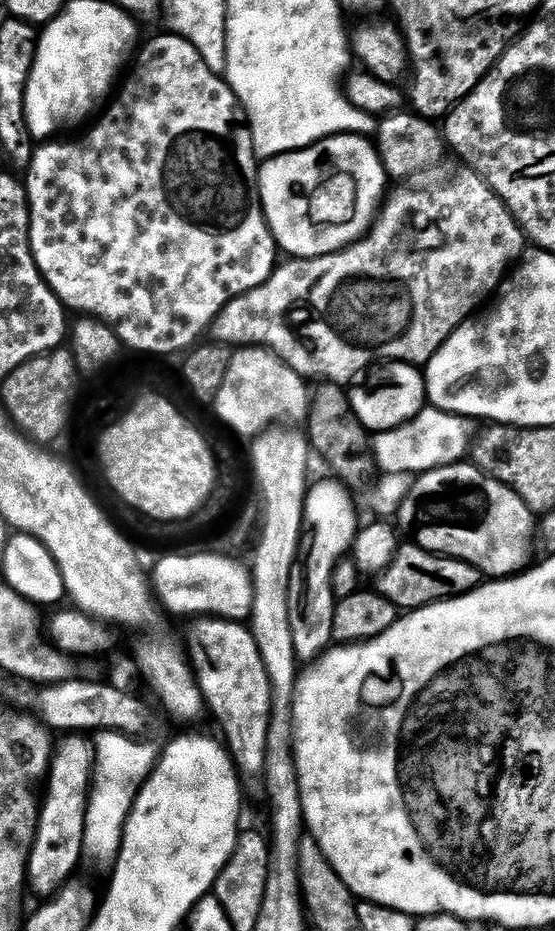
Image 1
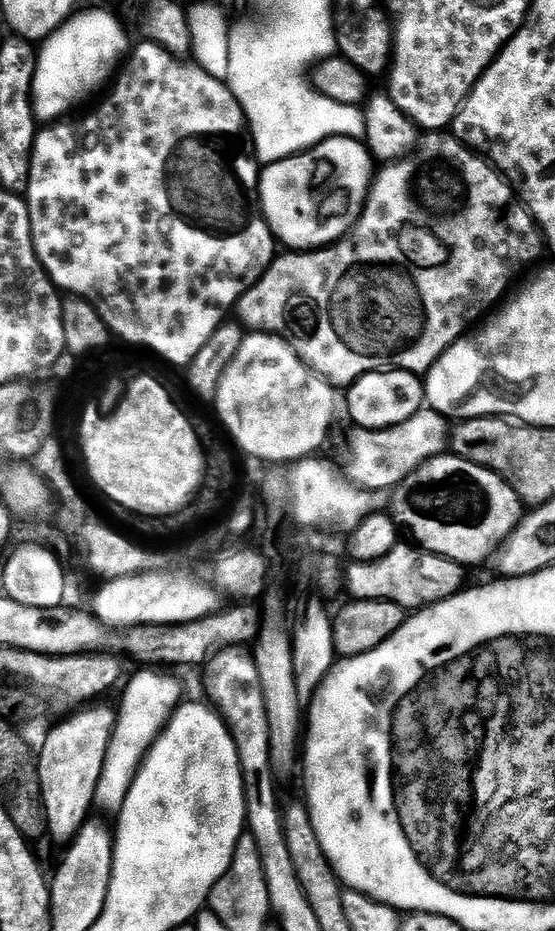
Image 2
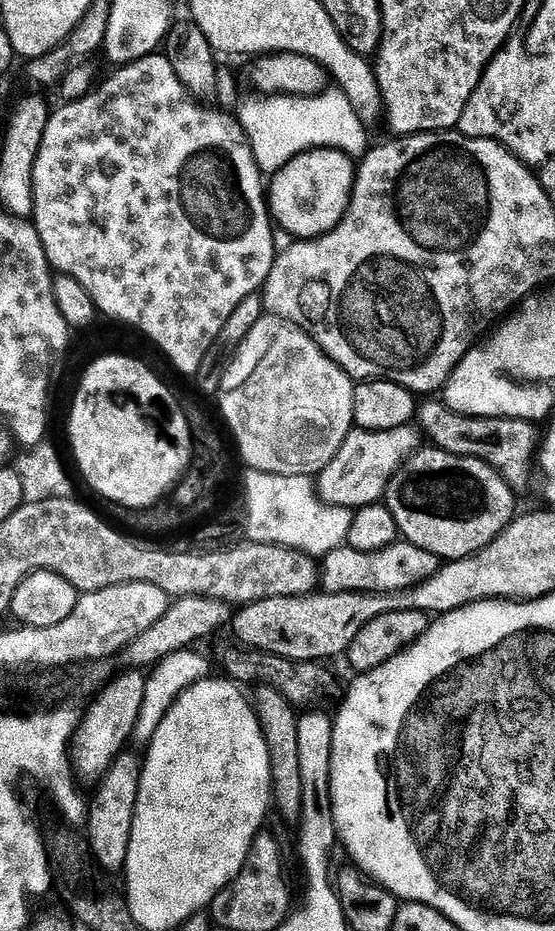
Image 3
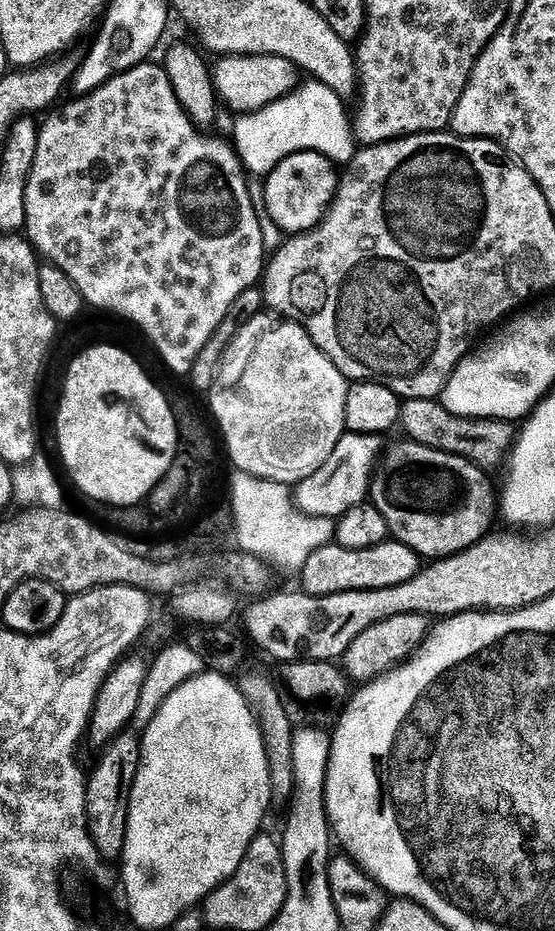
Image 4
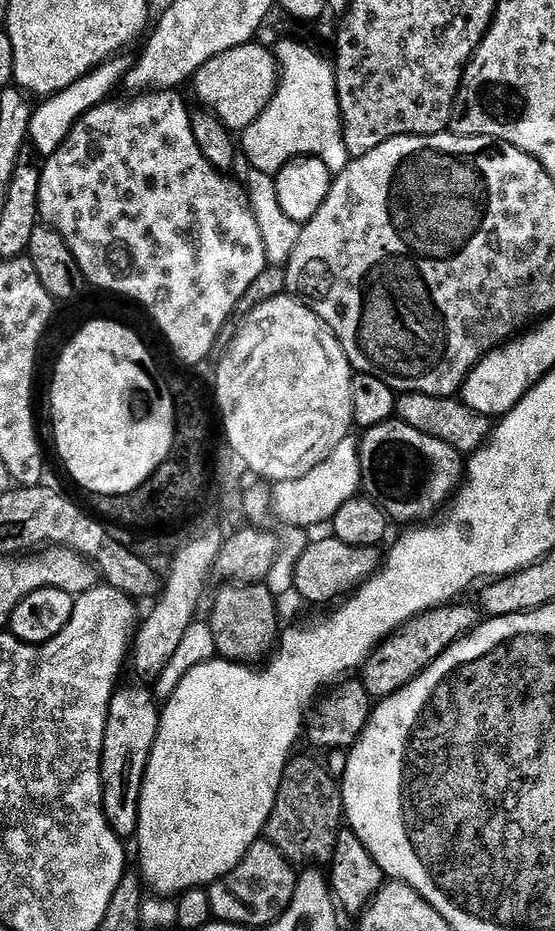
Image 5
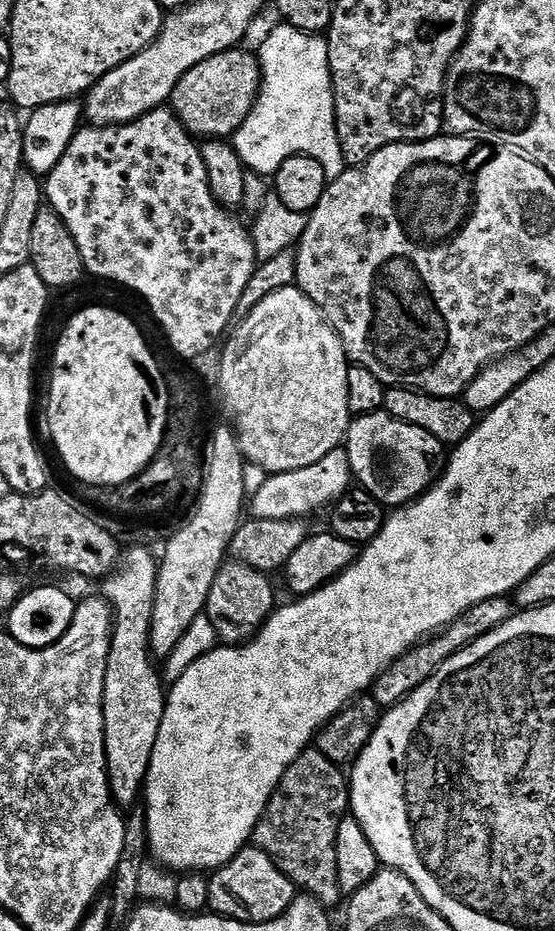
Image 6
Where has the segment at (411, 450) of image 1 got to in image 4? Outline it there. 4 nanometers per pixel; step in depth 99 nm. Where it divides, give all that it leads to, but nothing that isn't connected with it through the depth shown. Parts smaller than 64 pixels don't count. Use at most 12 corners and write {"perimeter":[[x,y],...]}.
{"perimeter":[[345,431],[295,505],[336,520],[370,496],[380,436]]}

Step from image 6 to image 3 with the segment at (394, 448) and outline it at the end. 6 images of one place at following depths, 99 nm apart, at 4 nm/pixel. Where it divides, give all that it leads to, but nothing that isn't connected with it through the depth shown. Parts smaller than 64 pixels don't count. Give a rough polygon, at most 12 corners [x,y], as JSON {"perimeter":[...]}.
{"perimeter":[[417,450],[386,503],[441,561],[504,533],[517,493],[486,462]]}

